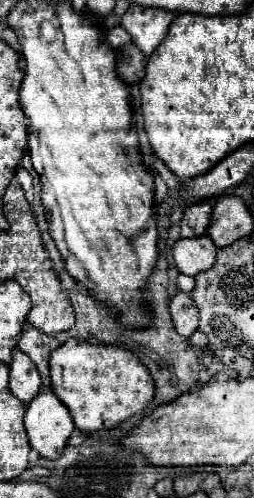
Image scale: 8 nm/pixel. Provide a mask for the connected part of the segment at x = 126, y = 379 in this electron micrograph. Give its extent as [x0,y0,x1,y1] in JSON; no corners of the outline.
[49,341,153,433]

